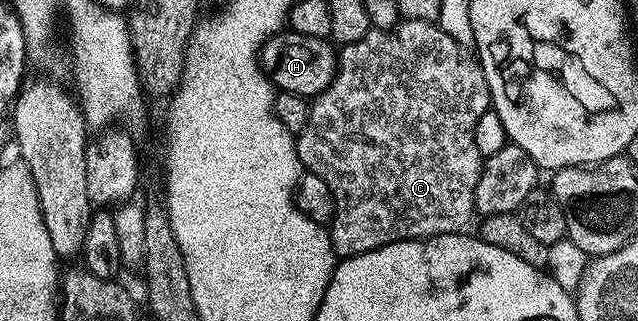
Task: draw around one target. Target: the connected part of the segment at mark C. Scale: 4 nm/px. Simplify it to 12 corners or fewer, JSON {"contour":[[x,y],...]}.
{"contour":[[403,20],[337,52],[295,149],[336,257],[462,233],[478,55]]}

